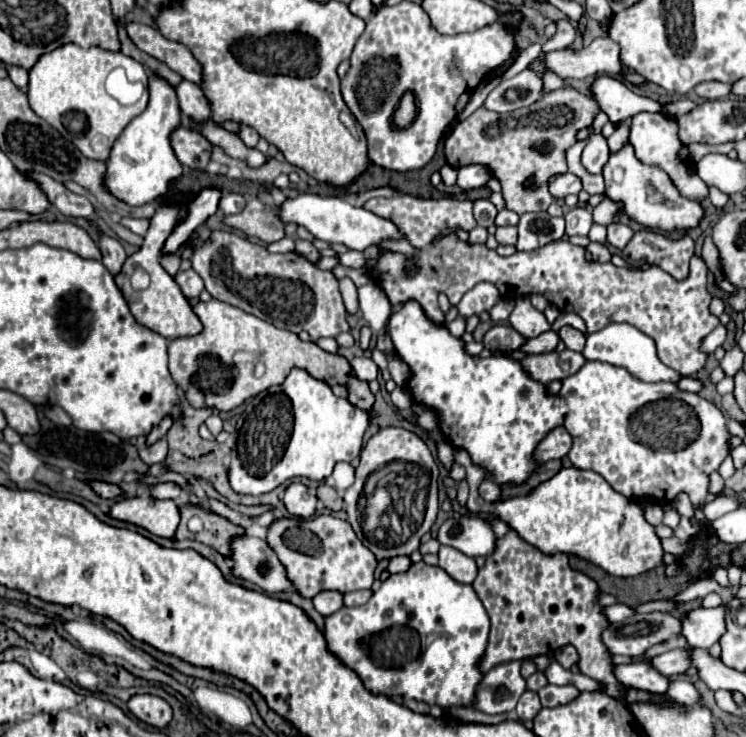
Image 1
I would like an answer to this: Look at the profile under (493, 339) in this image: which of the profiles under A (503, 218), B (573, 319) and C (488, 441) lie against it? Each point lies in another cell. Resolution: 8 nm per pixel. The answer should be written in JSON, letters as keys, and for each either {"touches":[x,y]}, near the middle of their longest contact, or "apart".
{"A":"apart","B":"apart","C":{"touches":[502,353]}}

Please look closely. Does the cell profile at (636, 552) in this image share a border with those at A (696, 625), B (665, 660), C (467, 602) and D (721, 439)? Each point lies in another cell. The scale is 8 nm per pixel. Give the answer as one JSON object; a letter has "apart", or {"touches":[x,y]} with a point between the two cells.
{"A":"apart","B":"apart","C":"apart","D":{"touches":[608,483]}}

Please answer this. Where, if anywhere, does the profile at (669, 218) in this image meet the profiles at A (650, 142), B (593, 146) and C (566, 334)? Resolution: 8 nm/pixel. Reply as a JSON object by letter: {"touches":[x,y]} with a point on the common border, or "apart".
{"A":{"touches":[664,172]},"B":{"touches":[605,162]},"C":"apart"}

